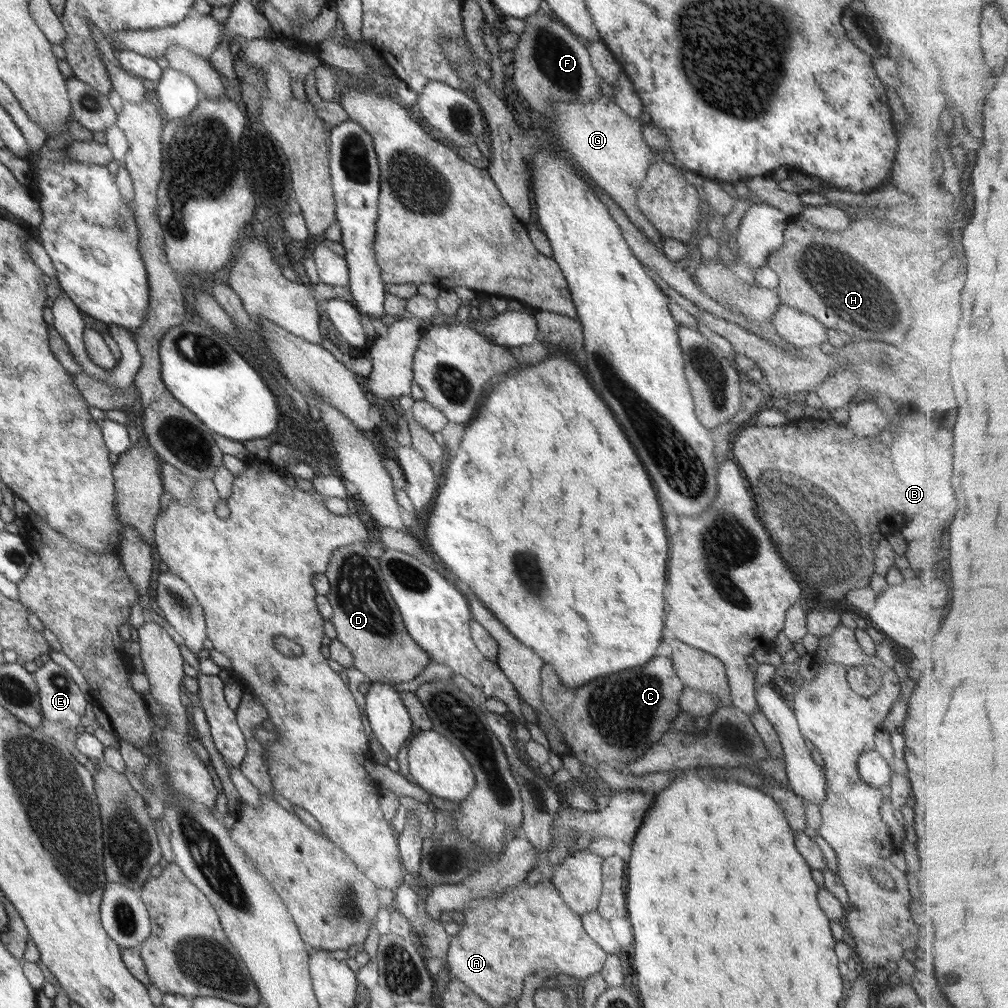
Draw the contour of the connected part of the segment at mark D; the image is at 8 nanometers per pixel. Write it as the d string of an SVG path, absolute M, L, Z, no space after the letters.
M361 541L336 548L325 567L324 575L329 583L329 590L327 590L325 598L331 605L330 621L336 635L334 640L339 641L349 649L352 665L363 676L366 676L370 683L385 682L389 685L396 682L409 682L427 666L430 658L405 633L398 608L383 580L379 561L367 555L366 550L367 542Z

